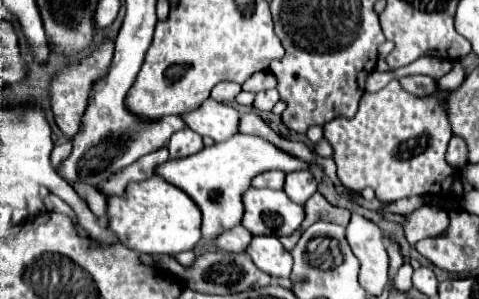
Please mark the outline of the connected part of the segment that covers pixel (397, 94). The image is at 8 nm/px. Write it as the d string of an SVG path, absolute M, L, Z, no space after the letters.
M390 81L378 93L364 93L358 111L352 119L336 117L324 125L324 137L334 147L334 161L338 165L340 181L356 191L372 187L380 201L396 201L412 195L444 195L452 197L452 185L460 179L460 171L446 161L446 147L452 137L448 107L448 93L442 91L430 97L418 97L400 87L398 81Z

